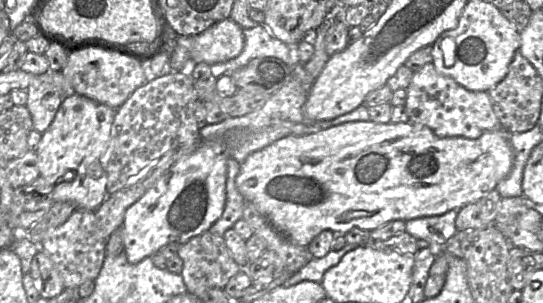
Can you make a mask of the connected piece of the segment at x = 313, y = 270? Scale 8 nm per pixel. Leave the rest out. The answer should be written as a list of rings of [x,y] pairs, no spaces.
[[[373,240],[364,244],[346,244],[341,250],[330,250],[327,255],[322,258],[313,258],[307,265],[294,273],[288,280],[283,283],[284,287],[291,287],[302,281],[314,281],[321,283],[324,273],[337,265],[342,257],[349,251],[359,246],[369,246]]]

